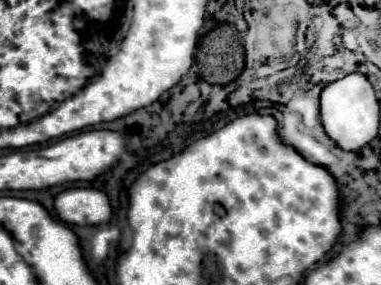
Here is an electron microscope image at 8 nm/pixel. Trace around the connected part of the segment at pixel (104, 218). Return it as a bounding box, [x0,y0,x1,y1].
[55,188,113,226]

